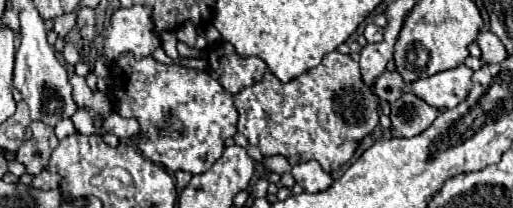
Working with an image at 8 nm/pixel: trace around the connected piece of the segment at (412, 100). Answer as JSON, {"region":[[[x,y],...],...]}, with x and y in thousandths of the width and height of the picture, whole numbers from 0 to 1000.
{"region":[[[789,442],[782,471],[762,490],[762,635],[778,663],[813,654],[832,625],[856,548],[856,519],[836,510],[805,442]]]}

